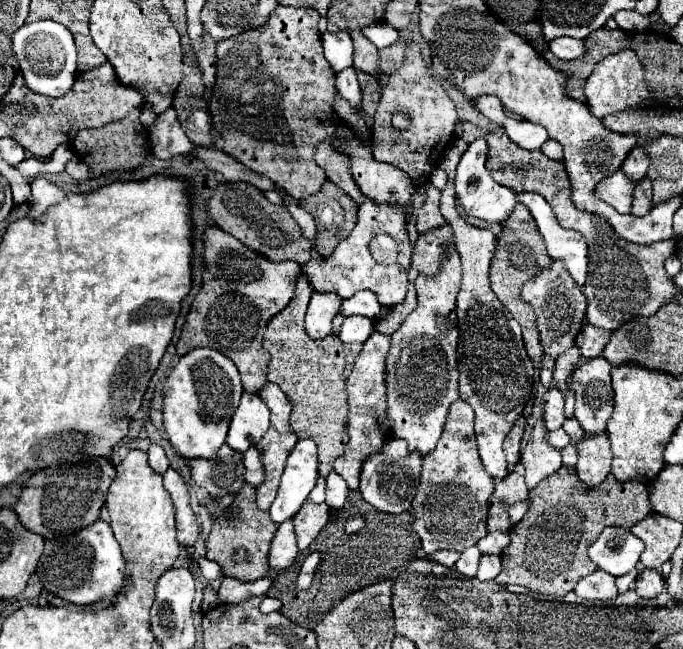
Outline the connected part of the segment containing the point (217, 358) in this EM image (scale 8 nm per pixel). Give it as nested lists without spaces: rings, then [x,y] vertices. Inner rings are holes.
[[[193,349],[183,355],[163,385],[163,425],[183,459],[213,457],[225,443],[229,421],[241,401],[241,377],[231,359],[215,349]]]

